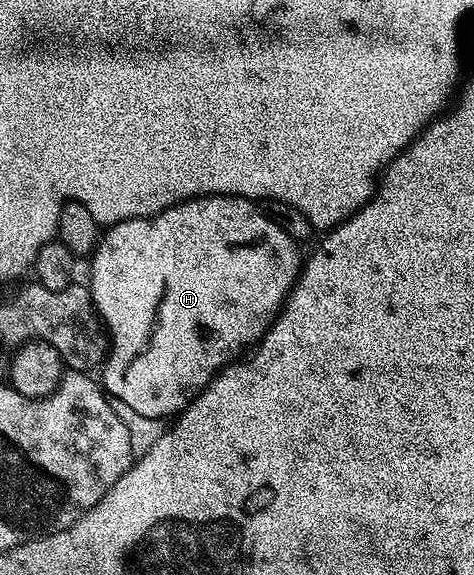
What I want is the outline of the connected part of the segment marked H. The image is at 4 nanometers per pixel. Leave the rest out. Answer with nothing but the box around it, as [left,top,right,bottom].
[87,197,303,419]

